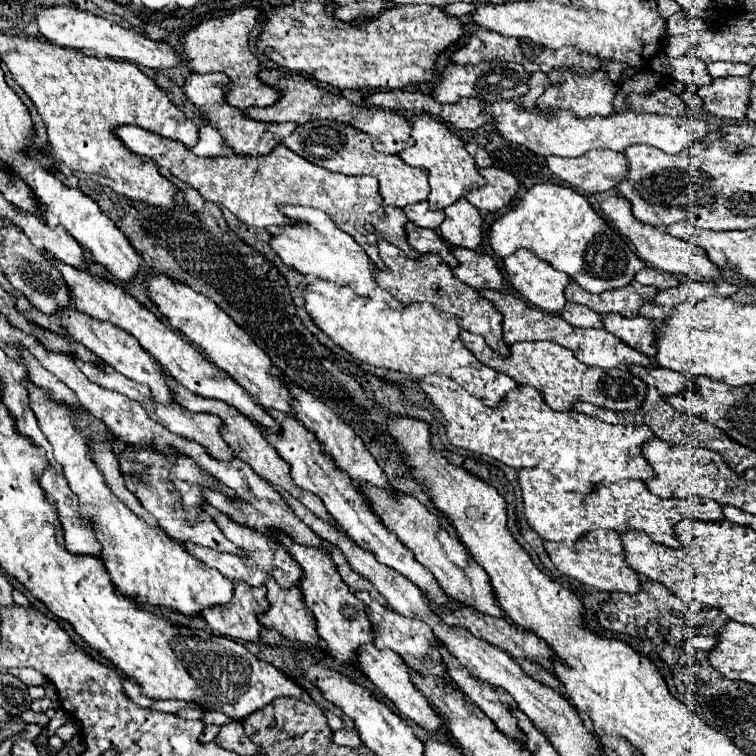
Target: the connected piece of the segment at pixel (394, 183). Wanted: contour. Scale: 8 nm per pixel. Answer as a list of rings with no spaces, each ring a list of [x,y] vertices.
[[[322,120],[322,122],[308,122],[304,126],[298,126],[288,138],[282,140],[286,148],[296,152],[298,156],[306,158],[308,162],[326,168],[330,172],[340,172],[340,174],[352,174],[352,176],[362,176],[370,174],[376,176],[380,182],[380,196],[384,198],[384,206],[398,206],[404,208],[406,204],[422,202],[428,198],[430,186],[428,186],[428,172],[422,168],[412,168],[400,160],[400,156],[392,154],[378,154],[372,148],[372,142],[364,132],[342,124],[334,120]]]

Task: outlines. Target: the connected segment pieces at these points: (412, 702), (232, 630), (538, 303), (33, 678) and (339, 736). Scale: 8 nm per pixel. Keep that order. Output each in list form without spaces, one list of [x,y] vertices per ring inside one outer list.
[[[368,644],[364,648],[360,648],[358,652],[358,664],[362,668],[362,672],[374,682],[374,686],[390,700],[394,702],[396,710],[416,722],[418,726],[422,726],[428,732],[440,732],[442,730],[442,718],[432,710],[432,706],[428,704],[428,700],[424,700],[424,696],[418,692],[418,688],[412,684],[410,680],[410,670],[404,664],[404,660],[400,660],[400,656],[396,656],[396,652],[388,652],[388,650],[378,650],[374,648],[374,644]]]
[[[234,584],[234,598],[230,604],[210,608],[204,612],[208,626],[226,638],[260,642],[258,614],[264,614],[270,604],[266,600],[266,588],[252,588],[248,584]]]
[[[516,250],[502,258],[502,264],[510,284],[526,298],[526,302],[550,314],[562,312],[566,304],[564,286],[572,282],[564,272],[540,262],[528,250]]]
[[[16,668],[16,671],[9,673],[15,675],[18,677],[26,686],[42,686],[44,684],[44,674],[41,674],[41,672],[33,669],[33,668]]]
[[[344,728],[344,730],[334,732],[334,742],[338,746],[348,746],[348,748],[358,748],[362,744],[358,732],[356,730],[350,730],[350,728]]]

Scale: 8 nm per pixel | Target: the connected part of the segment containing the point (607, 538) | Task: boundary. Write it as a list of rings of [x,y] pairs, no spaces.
[[[614,530],[586,532],[572,546],[544,542],[544,548],[546,548],[552,564],[556,566],[556,570],[560,570],[562,574],[576,578],[596,590],[604,590],[604,592],[618,590],[618,592],[632,594],[632,592],[638,592],[638,588],[640,588],[638,574],[630,572],[630,568],[624,564],[624,548],[620,544],[620,534]]]

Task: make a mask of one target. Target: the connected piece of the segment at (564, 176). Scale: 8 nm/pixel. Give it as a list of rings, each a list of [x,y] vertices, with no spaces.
[[[592,150],[578,158],[546,156],[546,166],[560,180],[590,194],[608,192],[626,176],[628,162],[622,152]]]

